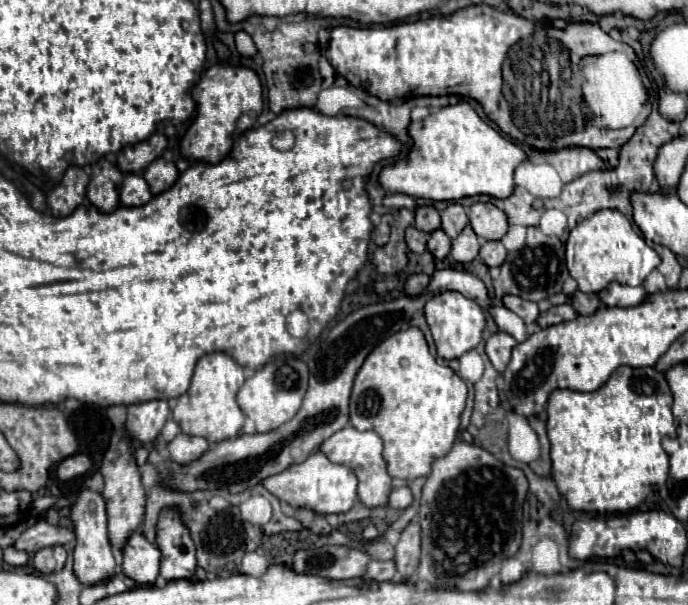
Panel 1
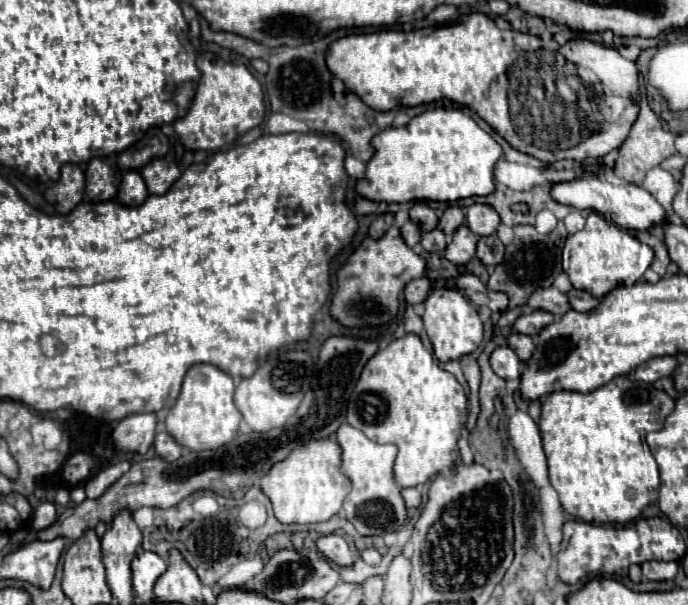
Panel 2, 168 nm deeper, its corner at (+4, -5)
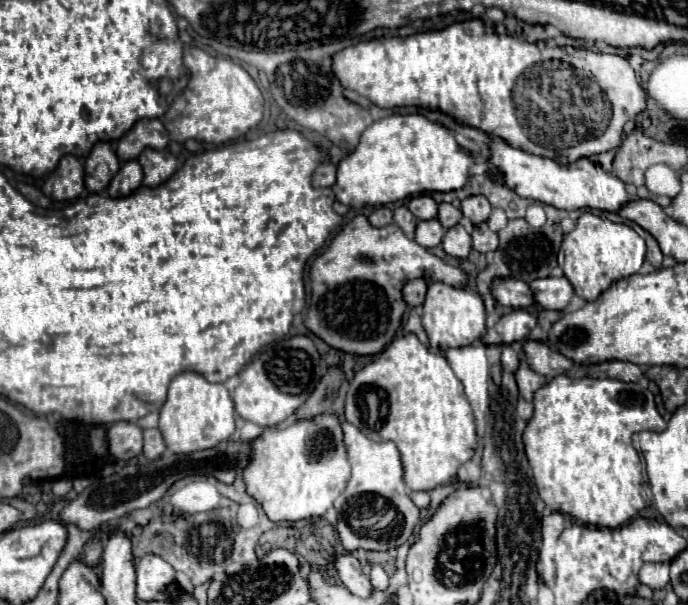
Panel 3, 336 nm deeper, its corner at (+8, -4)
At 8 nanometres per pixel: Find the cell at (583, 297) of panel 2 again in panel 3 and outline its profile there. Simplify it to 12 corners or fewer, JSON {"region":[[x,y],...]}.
{"region":[[564,276],[528,282],[534,300],[566,310],[574,288]]}

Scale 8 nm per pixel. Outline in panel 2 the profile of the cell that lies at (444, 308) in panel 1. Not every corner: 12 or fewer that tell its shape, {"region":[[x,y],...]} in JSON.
{"region":[[436,289],[422,315],[442,363],[470,355],[484,335],[462,293]]}

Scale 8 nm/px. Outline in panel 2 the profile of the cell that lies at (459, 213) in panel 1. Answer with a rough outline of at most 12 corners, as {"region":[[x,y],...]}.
{"region":[[452,205],[444,211],[438,229],[452,237],[464,225],[464,211]]}

